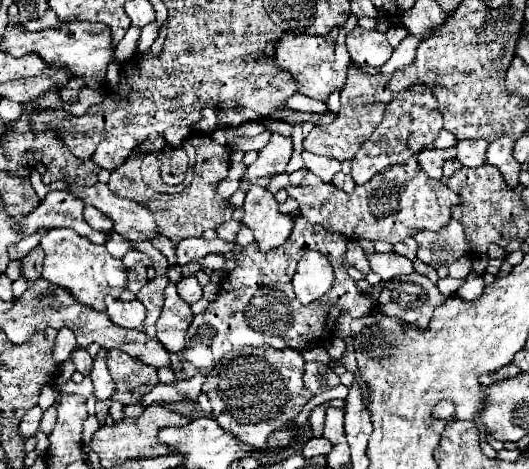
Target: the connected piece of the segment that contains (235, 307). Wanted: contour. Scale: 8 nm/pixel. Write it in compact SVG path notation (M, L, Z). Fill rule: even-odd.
M301 214L295 216L293 226L295 228L291 230L291 236L283 246L261 252L253 242L235 256L237 266L221 278L225 282L221 284L219 296L209 304L203 314L197 314L193 318L191 328L187 330L187 348L171 354L171 370L175 374L175 380L187 380L195 374L207 374L227 352L245 346L303 350L313 340L317 344L327 344L335 332L335 322L339 314L349 310L353 318L361 318L373 308L375 302L357 290L355 280L347 274L347 268L343 266L347 238L341 234L329 234L319 224L309 224L309 220L305 220ZM307 250L317 250L327 256L335 270L335 280L325 296L303 306L293 294L291 278L297 262Z

